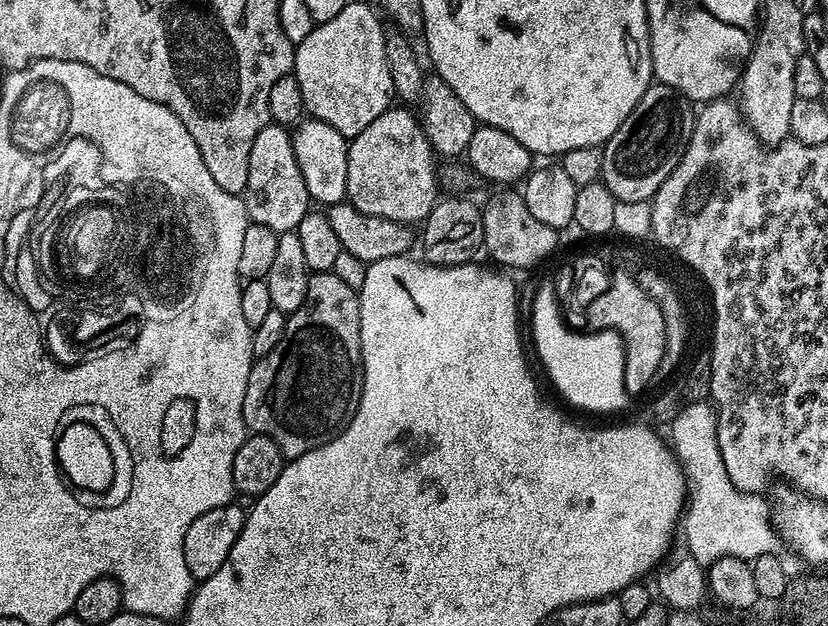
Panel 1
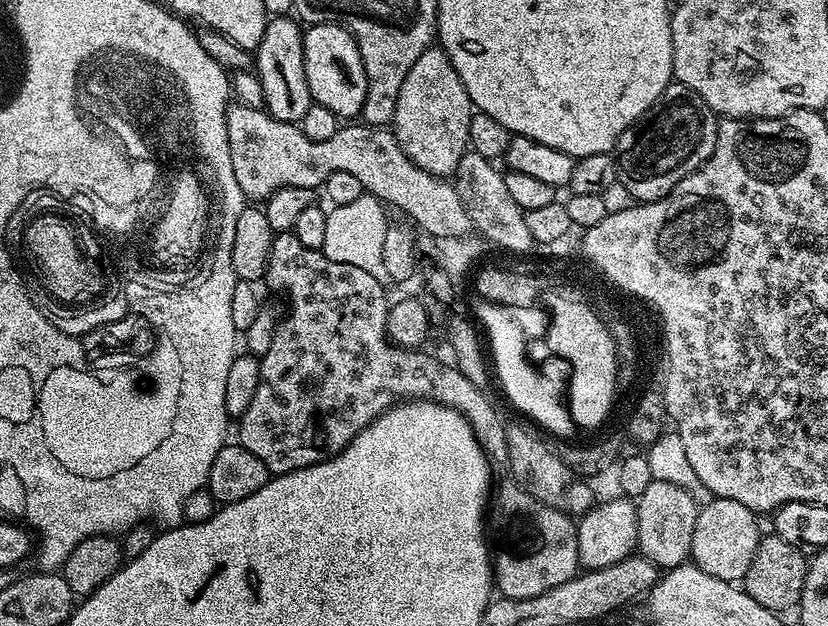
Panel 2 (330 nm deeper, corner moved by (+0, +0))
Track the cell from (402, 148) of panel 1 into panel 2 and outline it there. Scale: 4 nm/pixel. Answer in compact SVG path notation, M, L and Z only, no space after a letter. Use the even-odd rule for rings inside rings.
M433 46L410 66L410 74L406 74L406 82L402 82L402 94L398 94L390 131L398 146L402 146L418 167L432 176L452 178L464 152L470 148L468 139L473 111L472 99L466 94L466 86L462 86L458 70L443 48Z

